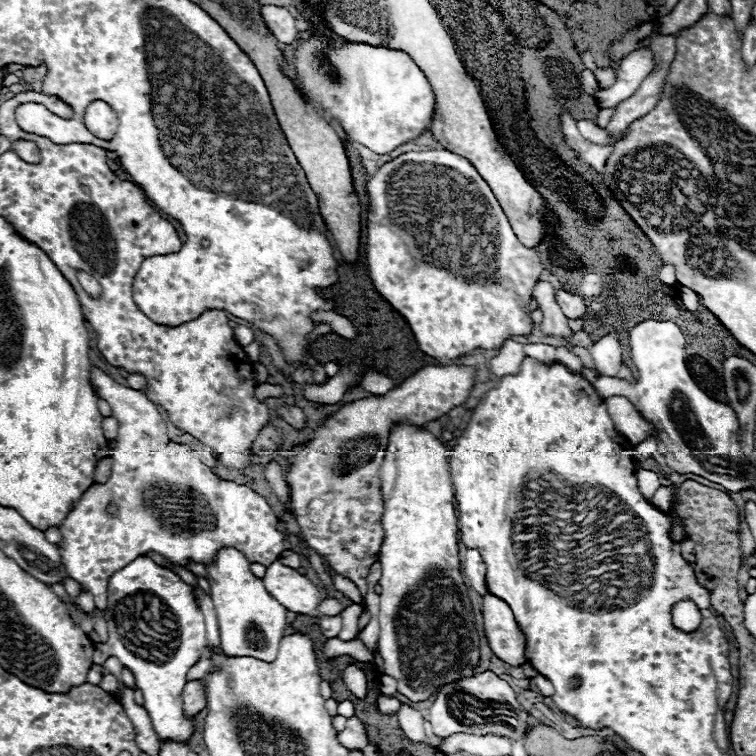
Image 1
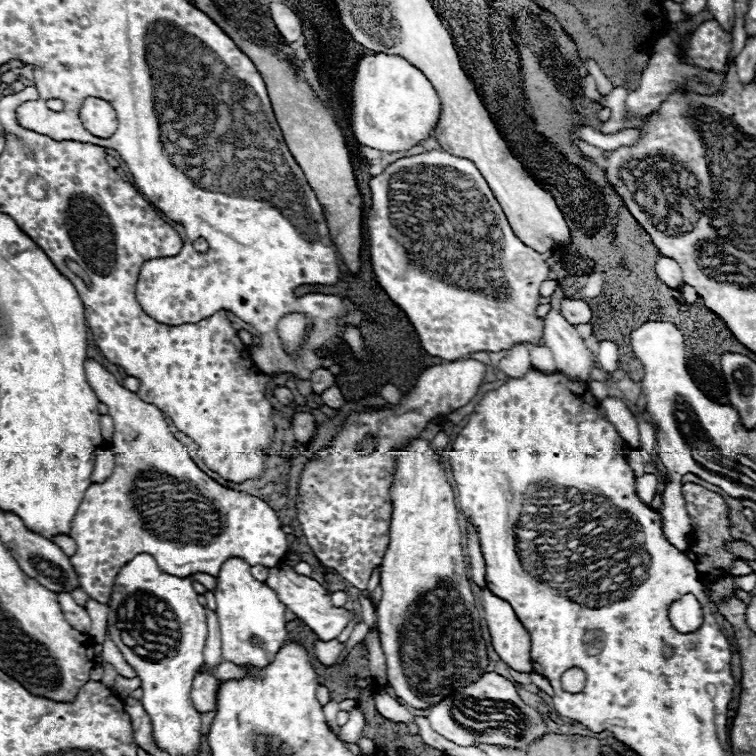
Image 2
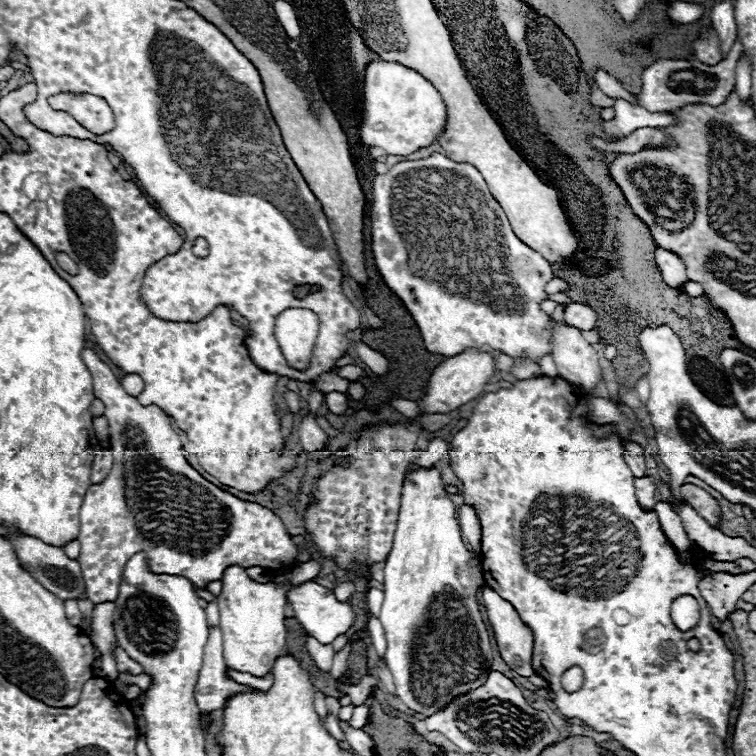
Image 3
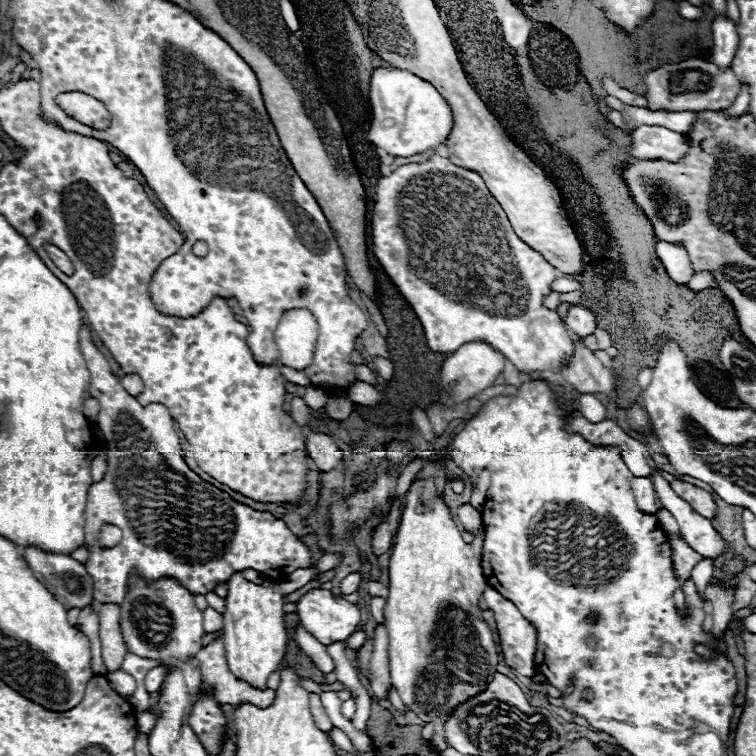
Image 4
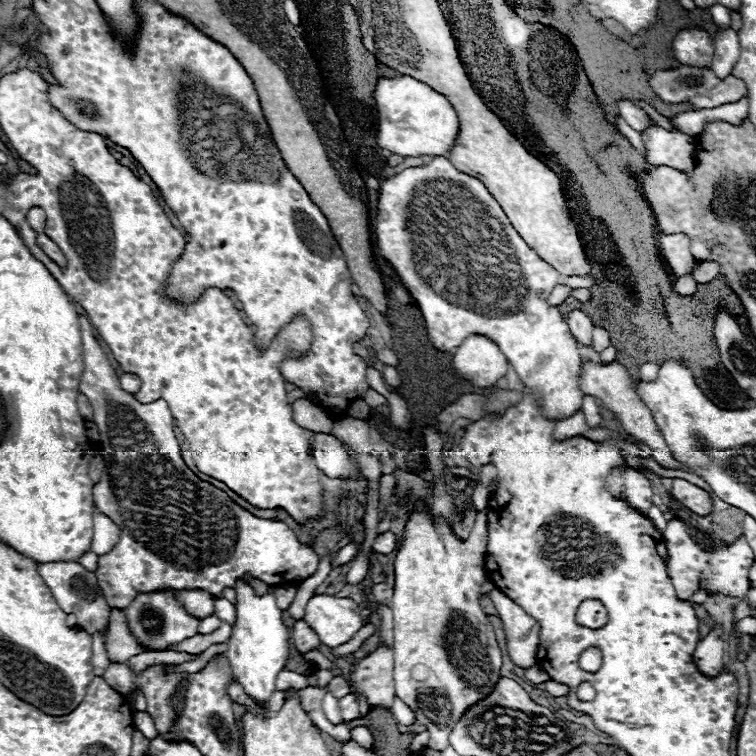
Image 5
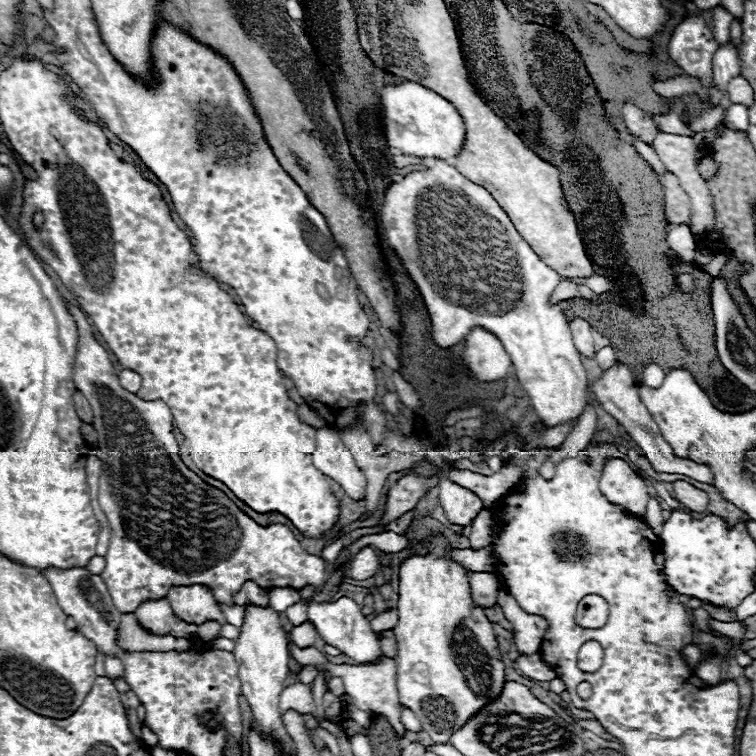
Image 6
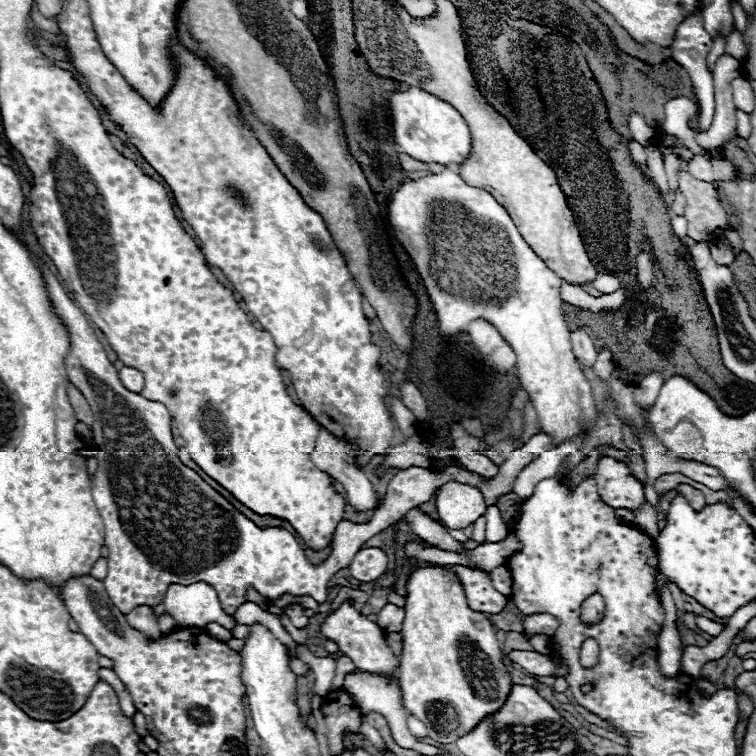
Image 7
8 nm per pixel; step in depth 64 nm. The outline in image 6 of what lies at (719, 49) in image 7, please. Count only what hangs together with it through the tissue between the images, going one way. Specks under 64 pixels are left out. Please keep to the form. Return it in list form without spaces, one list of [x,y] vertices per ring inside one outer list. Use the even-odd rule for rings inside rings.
[[[722,6],[712,8],[710,14],[712,14],[712,20],[714,20],[714,28],[712,28],[712,30],[714,30],[714,34],[716,34],[718,44],[728,42],[728,36],[730,36],[730,22],[734,20],[734,16],[732,16],[726,8],[722,8]]]

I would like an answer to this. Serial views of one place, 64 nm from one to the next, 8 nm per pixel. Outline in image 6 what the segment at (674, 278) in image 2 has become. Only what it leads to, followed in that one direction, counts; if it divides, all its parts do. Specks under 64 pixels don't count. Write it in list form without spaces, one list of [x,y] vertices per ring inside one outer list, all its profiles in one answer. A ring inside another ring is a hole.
[[[678,226],[678,228],[672,228],[666,236],[666,244],[668,248],[672,250],[674,258],[680,262],[680,264],[686,264],[686,262],[694,262],[694,248],[696,248],[696,240],[694,236],[690,234],[688,226]]]

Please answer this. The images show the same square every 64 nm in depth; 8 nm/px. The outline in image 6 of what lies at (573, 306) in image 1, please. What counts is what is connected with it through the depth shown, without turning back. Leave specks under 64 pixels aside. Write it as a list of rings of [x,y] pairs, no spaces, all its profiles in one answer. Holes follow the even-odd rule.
[[[574,318],[570,322],[570,330],[572,330],[572,338],[574,338],[574,344],[576,344],[578,352],[586,354],[586,356],[592,356],[594,354],[592,326],[586,320],[582,320],[582,318]]]

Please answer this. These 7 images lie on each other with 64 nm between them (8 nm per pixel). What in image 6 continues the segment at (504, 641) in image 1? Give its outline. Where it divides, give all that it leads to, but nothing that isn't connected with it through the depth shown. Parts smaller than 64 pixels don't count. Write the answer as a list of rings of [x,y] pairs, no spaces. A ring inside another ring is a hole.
[[[498,590],[498,600],[496,604],[502,608],[506,620],[512,624],[512,634],[514,634],[514,644],[516,644],[516,652],[520,656],[530,656],[534,652],[538,652],[544,630],[546,630],[546,622],[540,616],[528,614],[524,612],[518,602],[504,590]]]

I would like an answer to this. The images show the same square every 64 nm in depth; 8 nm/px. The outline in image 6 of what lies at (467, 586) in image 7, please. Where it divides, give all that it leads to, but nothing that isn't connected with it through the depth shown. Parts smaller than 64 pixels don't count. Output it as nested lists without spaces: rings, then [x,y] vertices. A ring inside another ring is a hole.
[[[472,572],[470,574],[470,588],[472,600],[476,606],[494,606],[496,604],[496,578],[490,572]]]

